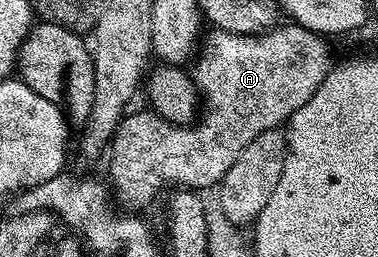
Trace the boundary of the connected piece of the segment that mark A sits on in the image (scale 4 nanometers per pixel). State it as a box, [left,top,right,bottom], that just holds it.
[108,25,332,213]

